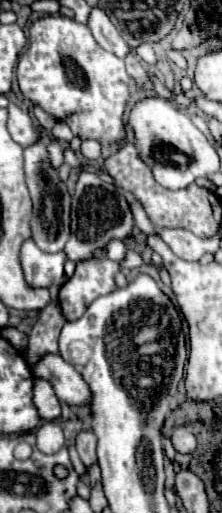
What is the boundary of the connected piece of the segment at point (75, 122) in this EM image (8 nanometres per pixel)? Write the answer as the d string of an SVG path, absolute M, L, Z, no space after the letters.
M44 16L34 20L28 28L28 48L18 60L16 74L24 98L28 98L32 104L42 106L56 120L66 122L72 128L72 132L82 140L94 138L100 144L124 140L122 114L130 98L130 90L128 90L130 76L126 74L124 60L100 48L92 38L92 32L84 24L66 16Z

